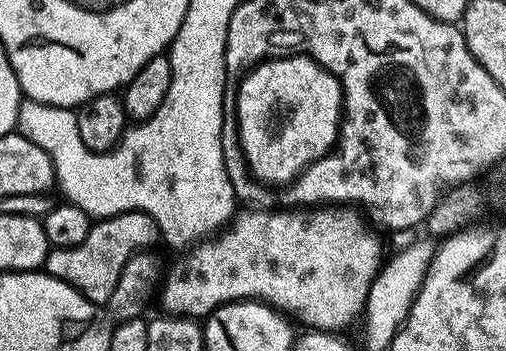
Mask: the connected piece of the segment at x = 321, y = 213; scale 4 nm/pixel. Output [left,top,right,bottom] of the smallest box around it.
[161,206,385,333]

